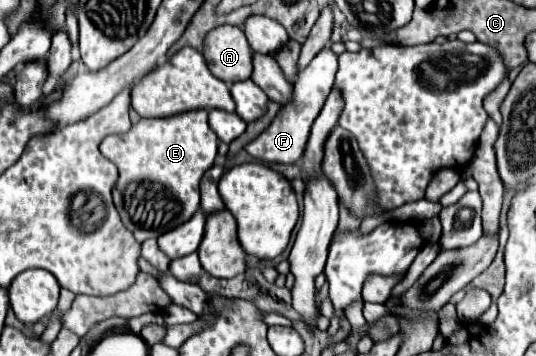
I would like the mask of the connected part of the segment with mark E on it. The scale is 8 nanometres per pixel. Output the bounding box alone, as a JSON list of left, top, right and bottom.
[100,109,218,243]

